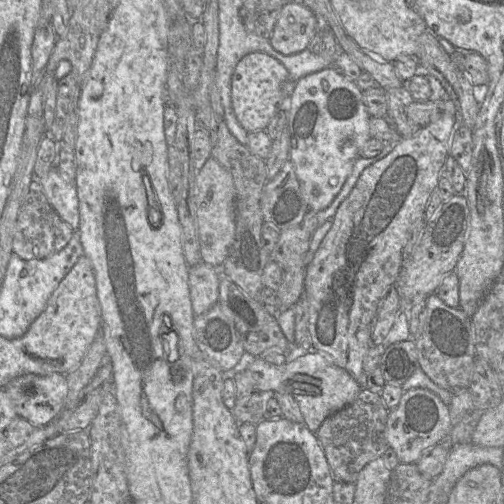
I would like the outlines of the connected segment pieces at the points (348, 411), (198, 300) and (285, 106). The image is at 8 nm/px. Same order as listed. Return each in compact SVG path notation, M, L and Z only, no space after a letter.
M361 389L356 399L327 417L316 432L324 451L334 482L355 483L366 464L388 449L385 427L389 410L381 394Z
M203 261L189 267L188 283L194 315L207 312L218 302L219 281L219 269Z
M265 52L245 55L236 65L231 81L232 108L239 124L249 133L266 130L279 110L289 111L290 97L284 96L284 84L290 79L286 67Z

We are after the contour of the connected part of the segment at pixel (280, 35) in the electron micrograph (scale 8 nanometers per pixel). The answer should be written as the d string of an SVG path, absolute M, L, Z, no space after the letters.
M295 1L285 2L269 41L279 53L291 55L306 49L318 31L315 13L309 7Z

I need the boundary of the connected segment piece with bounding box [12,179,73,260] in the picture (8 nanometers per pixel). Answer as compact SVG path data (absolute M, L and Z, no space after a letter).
M37 179L30 184L29 192L20 208L12 242L12 250L24 260L44 259L62 250L73 234L48 202Z

